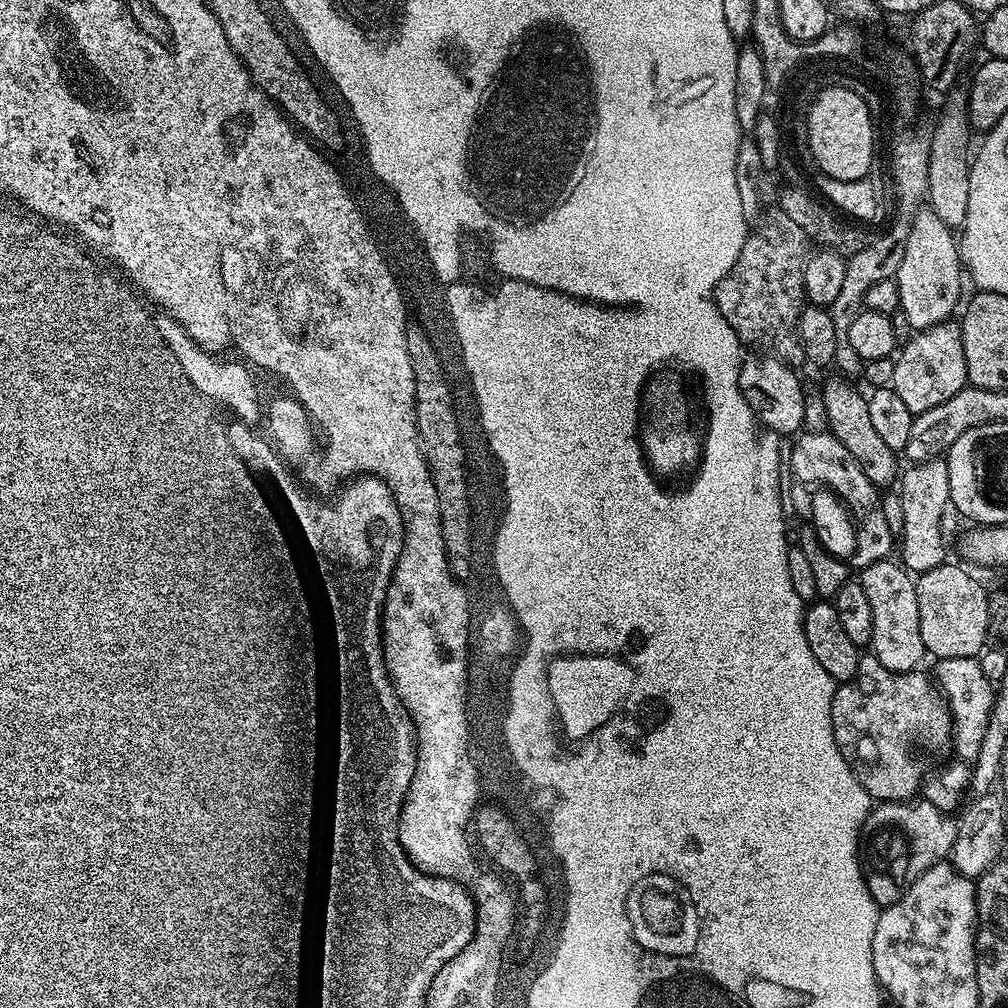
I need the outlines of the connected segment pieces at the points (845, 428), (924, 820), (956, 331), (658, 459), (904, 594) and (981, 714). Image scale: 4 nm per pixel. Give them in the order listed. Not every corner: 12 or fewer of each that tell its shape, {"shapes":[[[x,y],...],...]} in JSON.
{"shapes":[[[833,374],[820,392],[836,436],[872,484],[895,485],[898,454],[867,395]],[[928,800],[880,802],[860,828],[860,873],[886,909],[954,846]],[[959,323],[899,349],[891,388],[919,414],[968,384]],[[679,382],[646,388],[642,447],[657,477],[699,461],[702,440],[688,421]],[[895,559],[861,567],[871,655],[891,672],[926,659],[913,573]],[[977,657],[937,659],[934,680],[972,766],[992,713],[994,684]]]}

